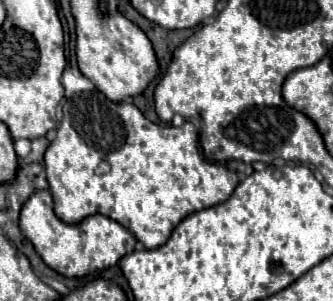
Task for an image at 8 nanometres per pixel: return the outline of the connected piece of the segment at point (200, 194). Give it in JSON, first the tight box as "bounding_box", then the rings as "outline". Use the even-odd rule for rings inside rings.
{"bounding_box":[44,91,238,249],"outline":[[[100,91],[64,99],[58,137],[46,149],[44,165],[54,197],[54,211],[62,221],[78,223],[88,215],[102,213],[128,227],[146,249],[164,245],[172,229],[186,215],[224,203],[238,185],[238,175],[226,165],[200,157],[194,123],[186,121],[182,127],[160,127],[148,121],[132,101],[114,103]]]}

